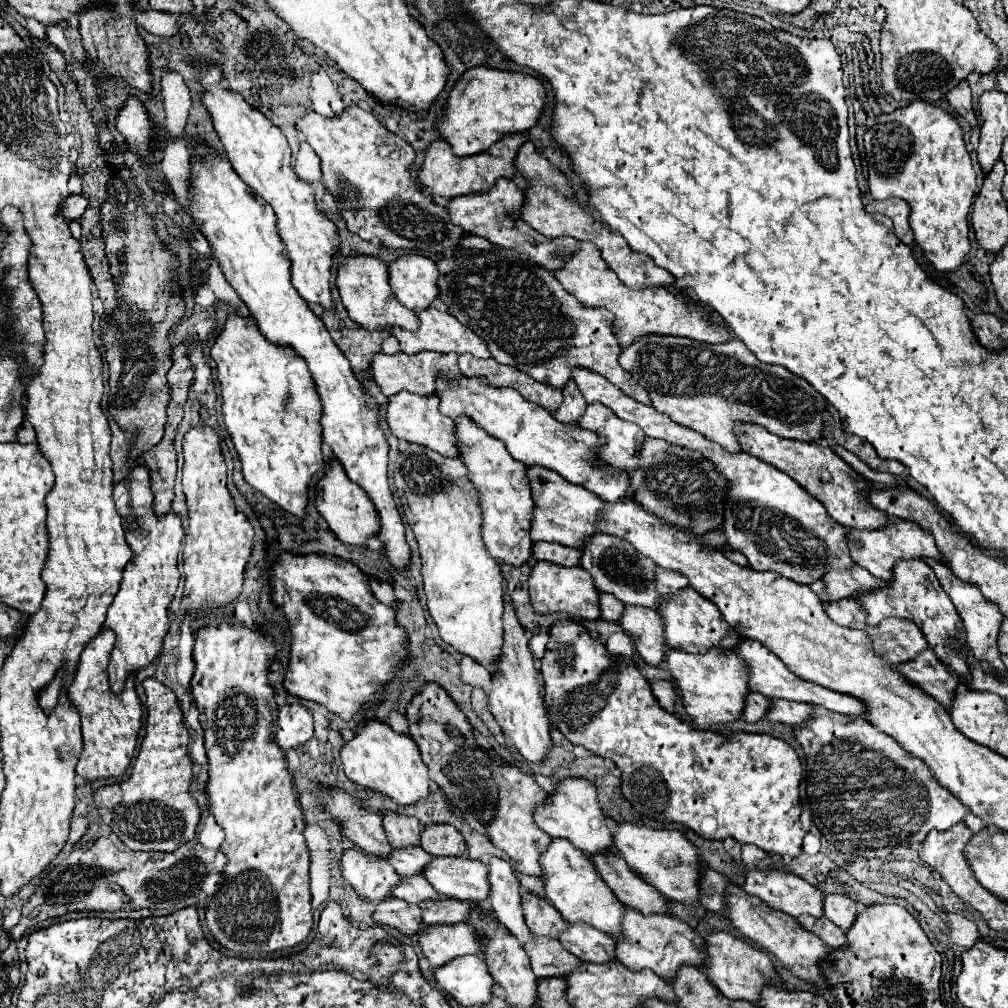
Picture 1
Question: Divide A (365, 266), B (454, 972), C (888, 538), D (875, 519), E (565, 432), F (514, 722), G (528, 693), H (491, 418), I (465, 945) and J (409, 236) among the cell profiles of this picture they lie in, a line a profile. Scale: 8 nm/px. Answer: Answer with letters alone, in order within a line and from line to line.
A
B
C
D
E H
F G
I
J

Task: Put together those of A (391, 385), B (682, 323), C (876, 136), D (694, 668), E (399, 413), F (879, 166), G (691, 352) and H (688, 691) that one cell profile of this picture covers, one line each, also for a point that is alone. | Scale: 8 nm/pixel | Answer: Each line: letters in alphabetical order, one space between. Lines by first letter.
A
B
C F
D H
E
G

